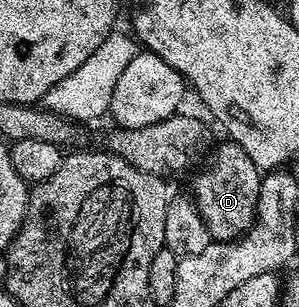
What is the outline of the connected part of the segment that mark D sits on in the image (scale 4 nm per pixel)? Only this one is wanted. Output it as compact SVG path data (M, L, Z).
M233 140L226 143L214 154L214 163L206 166L194 178L192 197L198 205L200 216L216 242L232 242L242 237L254 224L258 213L258 193L262 174L255 164Z

